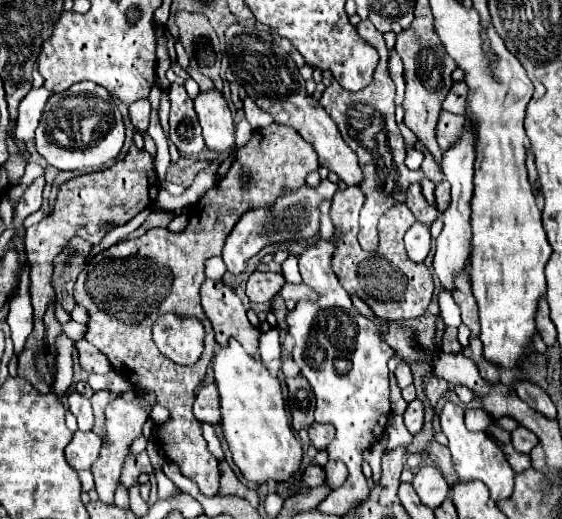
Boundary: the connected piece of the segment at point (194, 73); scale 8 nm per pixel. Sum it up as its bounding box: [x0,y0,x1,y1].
[186,68,214,91]

